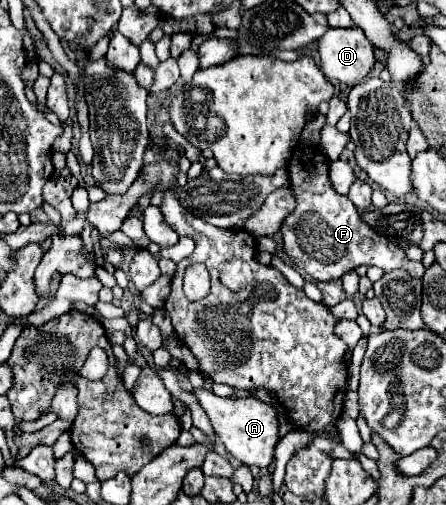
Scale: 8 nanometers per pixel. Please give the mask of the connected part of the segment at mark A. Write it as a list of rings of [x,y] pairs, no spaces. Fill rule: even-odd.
[[[197,389],[193,393],[199,399],[205,413],[209,415],[215,435],[235,459],[239,459],[245,465],[257,465],[259,469],[267,469],[273,463],[273,451],[281,437],[279,437],[277,413],[271,405],[257,401],[253,397],[247,397],[247,399],[219,397],[207,389]]]

